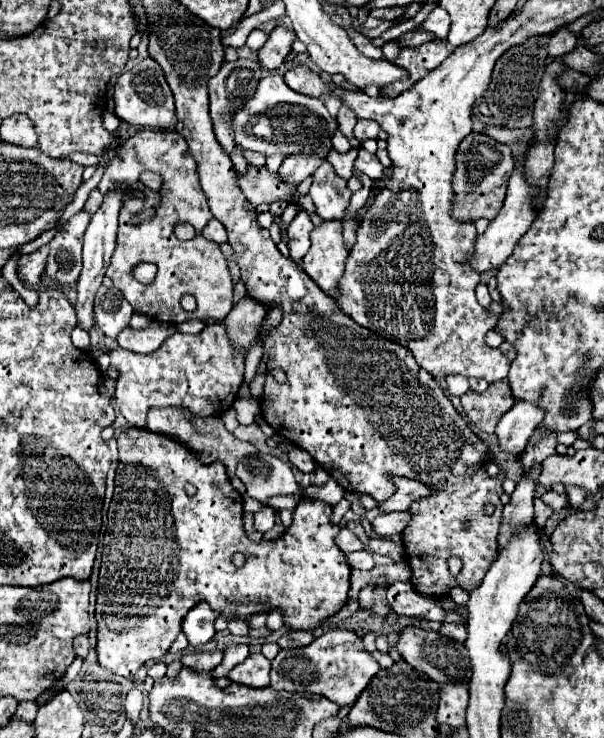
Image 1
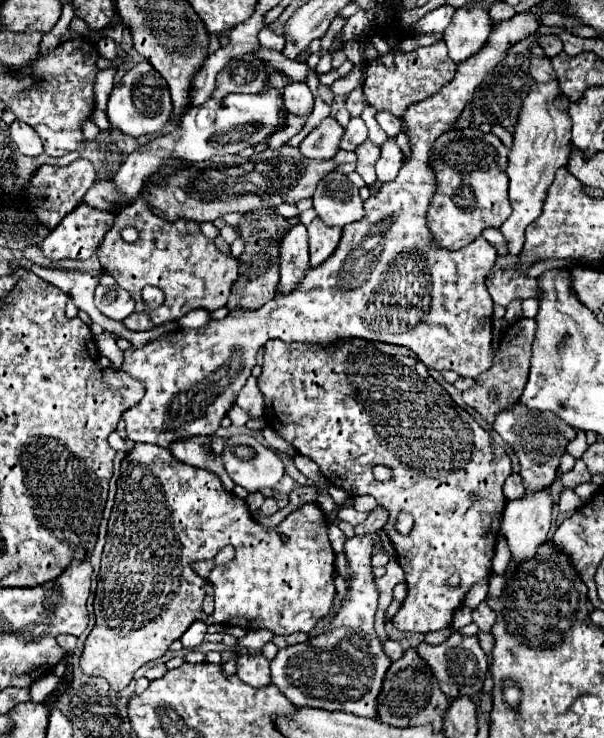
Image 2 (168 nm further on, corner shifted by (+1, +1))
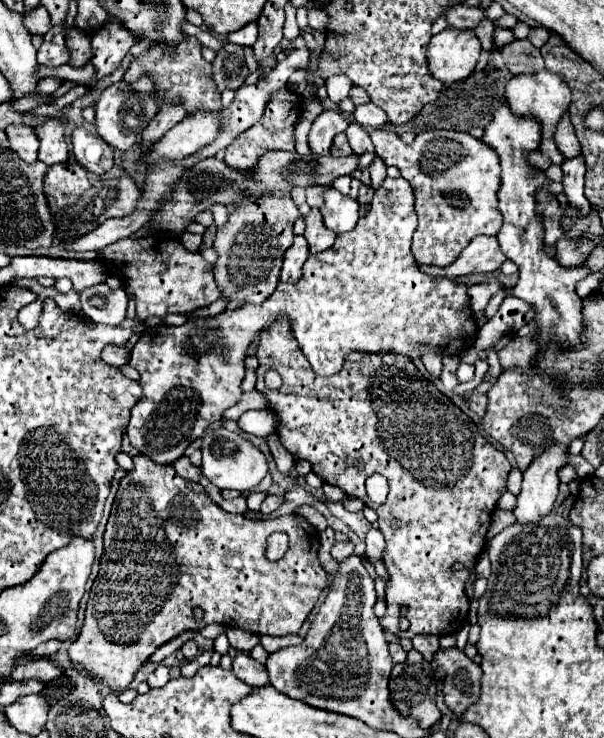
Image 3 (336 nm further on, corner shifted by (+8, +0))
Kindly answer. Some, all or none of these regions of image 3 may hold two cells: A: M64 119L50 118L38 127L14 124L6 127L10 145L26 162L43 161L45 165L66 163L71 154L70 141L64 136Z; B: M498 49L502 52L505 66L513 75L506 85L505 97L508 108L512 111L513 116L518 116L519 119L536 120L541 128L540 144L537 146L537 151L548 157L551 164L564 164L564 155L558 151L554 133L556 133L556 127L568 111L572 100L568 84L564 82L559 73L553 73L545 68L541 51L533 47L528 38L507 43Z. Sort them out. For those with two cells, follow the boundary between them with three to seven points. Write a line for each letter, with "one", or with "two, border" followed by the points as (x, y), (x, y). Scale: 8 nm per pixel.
A: two, border (33, 128), (34, 134), (38, 139), (36, 156), (38, 159)
B: two, border (544, 68), (536, 72), (513, 76)

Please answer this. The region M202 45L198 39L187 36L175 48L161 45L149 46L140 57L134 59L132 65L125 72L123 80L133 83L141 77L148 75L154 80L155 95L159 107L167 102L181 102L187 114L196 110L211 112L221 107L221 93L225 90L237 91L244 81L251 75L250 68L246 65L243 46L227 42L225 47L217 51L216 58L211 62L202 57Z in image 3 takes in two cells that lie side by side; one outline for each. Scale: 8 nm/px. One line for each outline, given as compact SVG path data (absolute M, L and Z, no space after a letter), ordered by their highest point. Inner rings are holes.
M187 36L175 48L168 48L161 45L149 46L142 52L140 57L134 59L132 65L125 72L123 80L133 83L141 77L148 75L154 80L155 95L159 107L167 102L181 102L184 104L187 114L196 110L211 112L221 107L221 94L216 91L212 79L212 64L202 57L202 45L198 39Z
M230 42L217 51L211 64L213 84L220 94L225 90L236 92L251 75L250 68L246 65L243 46Z

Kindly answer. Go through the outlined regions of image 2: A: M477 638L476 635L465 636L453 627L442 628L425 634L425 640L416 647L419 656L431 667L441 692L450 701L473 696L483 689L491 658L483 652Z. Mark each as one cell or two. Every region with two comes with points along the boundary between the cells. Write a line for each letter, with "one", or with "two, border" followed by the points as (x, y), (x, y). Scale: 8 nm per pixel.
A: two, border (453, 628), (441, 643), (432, 645), (424, 640)

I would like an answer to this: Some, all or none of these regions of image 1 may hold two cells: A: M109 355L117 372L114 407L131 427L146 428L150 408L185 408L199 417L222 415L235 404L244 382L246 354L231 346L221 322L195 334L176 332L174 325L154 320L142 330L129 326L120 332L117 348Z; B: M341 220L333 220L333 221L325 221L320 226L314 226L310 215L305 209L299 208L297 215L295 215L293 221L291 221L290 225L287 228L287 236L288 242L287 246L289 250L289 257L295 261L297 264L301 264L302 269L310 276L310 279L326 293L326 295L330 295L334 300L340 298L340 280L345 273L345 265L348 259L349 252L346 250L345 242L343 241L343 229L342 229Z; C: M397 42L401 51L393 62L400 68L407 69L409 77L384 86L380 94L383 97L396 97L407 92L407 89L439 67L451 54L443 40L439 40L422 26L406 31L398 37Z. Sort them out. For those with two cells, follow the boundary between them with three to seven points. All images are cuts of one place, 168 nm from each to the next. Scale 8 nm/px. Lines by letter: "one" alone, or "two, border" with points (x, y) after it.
A: two, border (175, 332), (170, 334), (154, 350), (146, 353), (135, 352), (117, 346)
B: two, border (315, 226), (310, 233), (309, 249), (302, 257), (301, 263)
C: two, border (438, 39), (423, 43), (418, 47), (401, 48)

